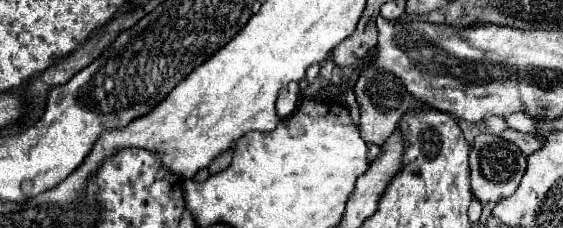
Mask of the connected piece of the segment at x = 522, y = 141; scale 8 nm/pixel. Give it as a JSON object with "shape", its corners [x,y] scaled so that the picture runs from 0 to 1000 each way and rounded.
{"shape":[[[899,566],[892,583],[892,601],[902,610],[902,618],[909,618],[909,627],[917,627],[934,680],[945,680],[945,671],[952,671],[963,645],[963,618],[956,601],[948,601],[941,583],[924,583],[917,566]]]}

